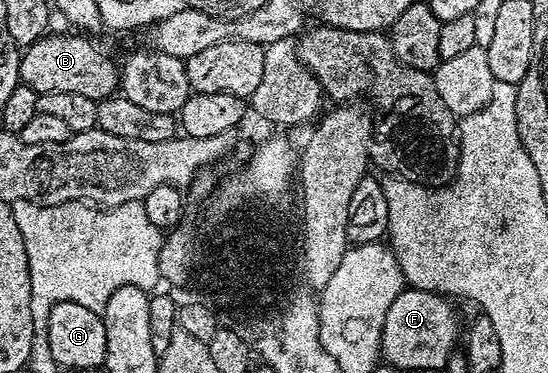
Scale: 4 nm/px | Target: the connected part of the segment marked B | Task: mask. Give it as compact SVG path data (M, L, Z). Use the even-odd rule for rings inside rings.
M54 33L46 34L45 38L40 39L39 41L35 41L31 44L31 46L24 48L21 51L21 77L20 82L24 84L24 86L30 87L31 89L35 89L38 95L42 95L43 93L79 93L82 97L91 97L92 99L96 99L98 101L102 99L110 98L120 88L121 86L121 72L119 70L118 64L113 64L111 60L108 59L107 56L104 55L101 51L96 51L95 48L92 47L91 44L88 43L88 38L81 36L77 33L72 33L73 35L53 35Z

